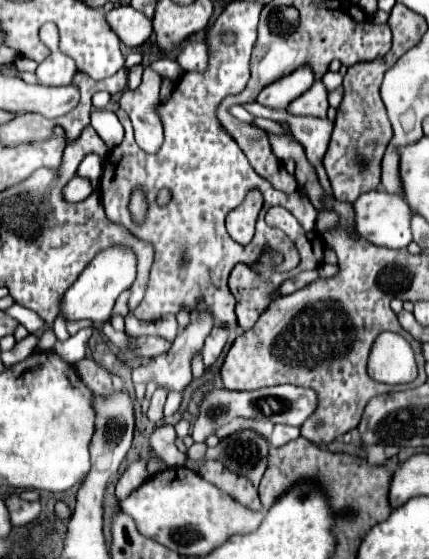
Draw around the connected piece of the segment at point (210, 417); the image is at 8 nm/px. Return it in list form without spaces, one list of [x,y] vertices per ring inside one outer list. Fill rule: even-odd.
[[[279,385],[279,387],[265,387],[265,389],[255,389],[255,391],[229,391],[229,389],[211,389],[203,395],[197,421],[193,423],[191,437],[195,443],[205,441],[209,435],[215,435],[215,431],[223,425],[227,425],[231,419],[237,417],[249,417],[249,419],[269,419],[271,423],[285,423],[285,425],[295,425],[301,427],[301,423],[313,415],[317,405],[315,391],[305,389],[305,387],[295,387],[295,385]]]

